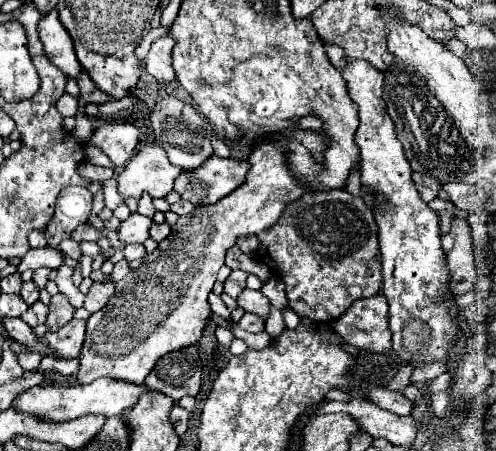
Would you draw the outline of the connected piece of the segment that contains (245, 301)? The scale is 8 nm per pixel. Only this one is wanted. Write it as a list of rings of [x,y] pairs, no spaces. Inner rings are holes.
[[[244,290],[240,296],[238,296],[238,304],[246,310],[246,312],[250,312],[250,314],[256,314],[256,316],[260,316],[260,318],[268,318],[268,314],[270,314],[270,300],[260,292],[260,290]]]

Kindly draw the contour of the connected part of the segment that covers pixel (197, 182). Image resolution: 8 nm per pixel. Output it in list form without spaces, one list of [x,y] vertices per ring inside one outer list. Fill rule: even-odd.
[[[210,156],[194,170],[182,170],[174,182],[174,192],[192,204],[214,204],[236,190],[250,170],[250,164],[234,158]]]

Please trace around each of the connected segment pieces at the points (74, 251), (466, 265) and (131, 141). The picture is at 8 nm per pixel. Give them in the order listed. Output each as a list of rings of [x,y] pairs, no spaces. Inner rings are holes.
[[[62,240],[60,244],[58,244],[58,250],[62,252],[62,254],[66,254],[66,256],[70,256],[70,258],[74,258],[74,260],[80,260],[80,248],[78,248],[78,244],[74,242],[74,240]]]
[[[466,218],[452,220],[454,248],[446,254],[448,270],[450,270],[450,292],[454,296],[466,294],[474,286],[474,250],[472,250],[472,234]]]
[[[108,122],[94,132],[90,144],[98,146],[114,162],[114,166],[120,168],[132,160],[138,144],[138,134],[138,128],[134,128],[132,124]]]

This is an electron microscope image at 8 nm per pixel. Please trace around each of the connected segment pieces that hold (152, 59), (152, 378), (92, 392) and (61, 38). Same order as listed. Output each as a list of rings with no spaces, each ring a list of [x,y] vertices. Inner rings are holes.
[[[162,36],[154,40],[148,56],[146,56],[146,70],[158,80],[170,82],[174,80],[174,70],[172,70],[172,48],[174,48],[174,38],[172,36]]]
[[[186,346],[158,358],[144,384],[178,402],[182,396],[196,396],[200,390],[202,364],[196,346]]]
[[[98,378],[90,384],[78,384],[72,388],[64,388],[64,386],[34,386],[30,390],[26,390],[20,398],[16,398],[16,402],[12,406],[26,410],[28,414],[40,414],[40,418],[48,418],[52,422],[66,422],[66,420],[74,420],[80,418],[84,414],[102,414],[106,418],[110,416],[118,416],[124,410],[132,408],[138,398],[146,392],[148,388],[142,384],[130,384],[130,382],[120,382],[116,378]]]
[[[56,8],[48,12],[38,24],[38,36],[44,46],[44,52],[48,60],[58,66],[66,76],[74,78],[80,72],[80,62],[74,54],[74,46],[70,40],[70,34],[64,30],[62,22],[58,20]]]

